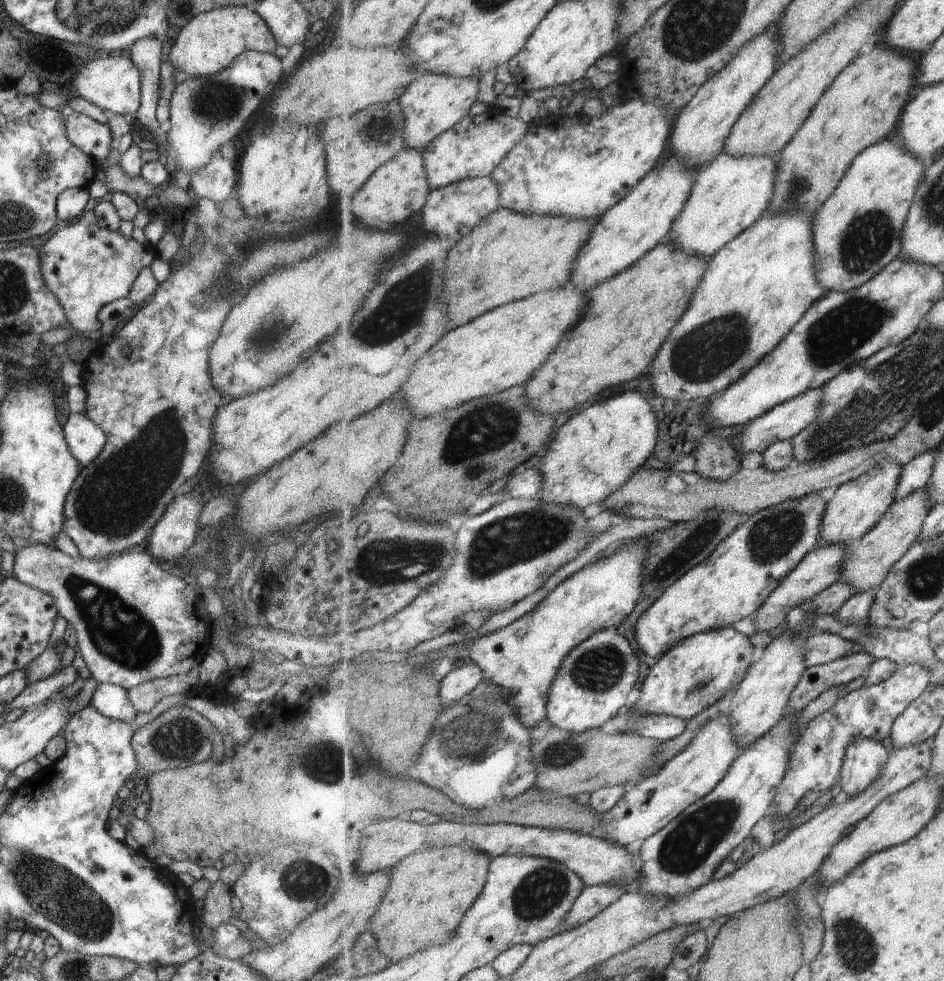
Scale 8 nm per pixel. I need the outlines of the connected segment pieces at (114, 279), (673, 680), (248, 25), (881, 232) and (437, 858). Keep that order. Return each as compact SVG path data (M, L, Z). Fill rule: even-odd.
M90 207L74 221L60 226L38 250L43 282L56 296L70 327L78 334L100 330L98 310L118 297L127 296L138 272L153 260L153 252L145 250L132 236L122 236L118 230L109 231L95 224Z
M732 626L697 633L653 664L641 687L640 698L628 709L631 713L681 717L687 721L736 690L752 664L753 644L749 636Z
M249 6L217 7L196 14L176 36L167 58L177 70L189 77L204 77L223 70L241 52L273 53L277 46L265 21Z
M895 135L863 151L847 169L838 190L814 216L814 272L827 292L844 294L867 284L888 264L899 258L902 230L913 206L919 185L926 177L926 164L906 150Z
M447 847L444 849L429 849L424 853L417 853L399 863L395 869L387 872L392 876L392 883L377 914L368 924L369 930L376 934L380 951L393 963L409 958L418 952L444 945L456 935L467 911L482 894L488 881L490 871L489 858L485 853L464 849L461 847Z

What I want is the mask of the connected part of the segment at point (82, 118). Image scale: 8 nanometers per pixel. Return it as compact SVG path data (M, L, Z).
M71 111L64 117L64 127L68 141L89 155L96 164L103 162L113 148L108 125L86 114Z

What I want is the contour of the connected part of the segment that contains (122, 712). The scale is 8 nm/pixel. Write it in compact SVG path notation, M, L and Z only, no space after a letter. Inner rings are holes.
M97 683L88 704L99 714L122 723L132 724L135 718L136 710L130 703L126 690L109 683Z

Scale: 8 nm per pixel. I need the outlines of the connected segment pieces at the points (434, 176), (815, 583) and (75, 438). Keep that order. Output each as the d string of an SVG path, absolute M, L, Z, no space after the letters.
M493 104L483 114L467 116L459 121L459 124L423 149L431 188L442 189L465 179L491 176L502 160L514 150L514 146L525 138L528 125L519 118L499 112L499 108Z
M823 544L809 552L803 562L789 576L786 576L786 579L779 584L779 588L767 597L766 602L756 612L754 618L756 632L763 632L763 630L769 632L773 628L779 628L783 622L785 623L785 618L787 618L787 614L791 612L792 608L804 607L811 599L839 582L842 575L842 560L846 553L846 546L847 544Z
M69 413L62 431L69 452L81 467L95 458L106 437L104 432L84 413Z

